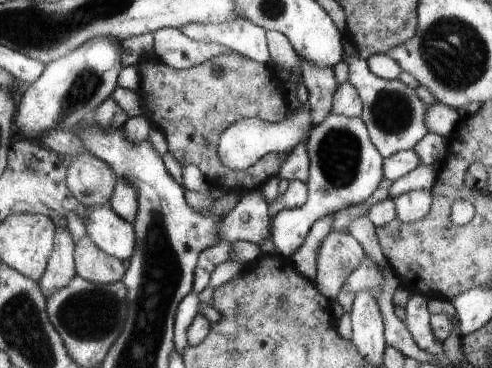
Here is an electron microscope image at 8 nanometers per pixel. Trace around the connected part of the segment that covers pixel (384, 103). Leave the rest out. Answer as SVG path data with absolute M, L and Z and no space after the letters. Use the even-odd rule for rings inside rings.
M356 50L353 54L345 55L342 61L349 66L348 82L358 89L364 102L364 112L360 117L367 124L372 144L384 158L392 157L393 154L400 151L412 149L417 142L420 142L426 134L430 133L426 124L426 116L430 105L422 102L422 99L416 94L415 88L408 87L400 79L388 80L375 75L369 69L367 60L363 59Z

